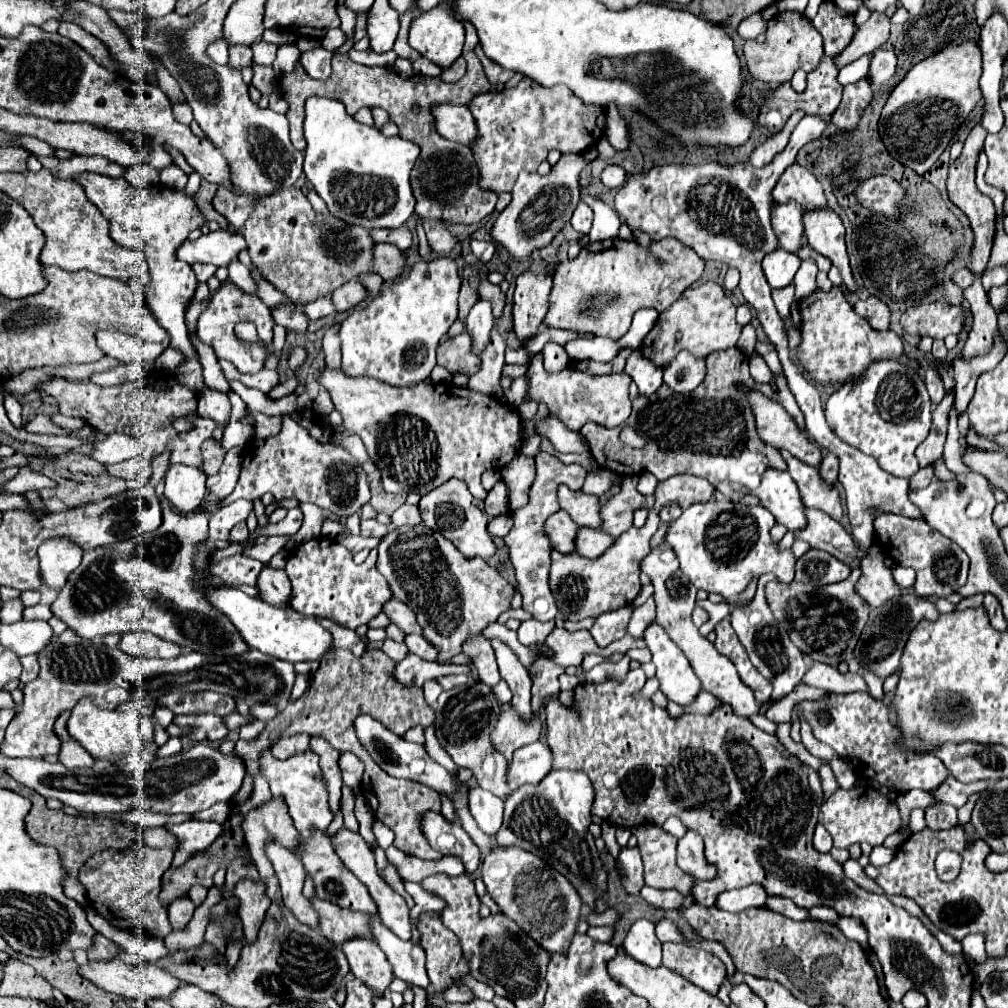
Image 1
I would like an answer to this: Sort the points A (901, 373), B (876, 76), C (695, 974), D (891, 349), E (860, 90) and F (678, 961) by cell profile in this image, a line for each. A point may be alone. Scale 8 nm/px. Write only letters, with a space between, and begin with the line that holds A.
A
B
C F
D
E

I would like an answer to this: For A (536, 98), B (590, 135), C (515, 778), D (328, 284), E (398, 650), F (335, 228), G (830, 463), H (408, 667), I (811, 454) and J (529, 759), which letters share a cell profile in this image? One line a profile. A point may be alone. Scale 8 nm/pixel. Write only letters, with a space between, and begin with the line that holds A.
A B
C J
D F
E
G
H
I

